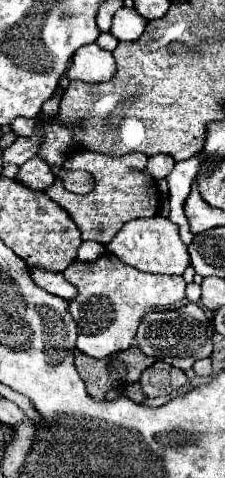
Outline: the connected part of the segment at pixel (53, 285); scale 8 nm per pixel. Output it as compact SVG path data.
M34 267L30 269L30 273L32 273L30 277L34 279L34 283L52 295L58 295L66 301L72 301L78 295L78 289L72 287L68 279L64 279L64 273L50 273L44 269L34 269Z

